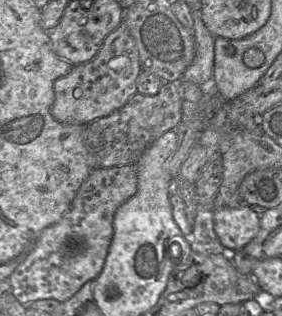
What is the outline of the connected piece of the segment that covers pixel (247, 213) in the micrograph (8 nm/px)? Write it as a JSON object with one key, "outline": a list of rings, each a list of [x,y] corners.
{"outline":[[[248,204],[214,209],[213,222],[220,243],[230,252],[243,249],[260,229],[260,217]]]}

